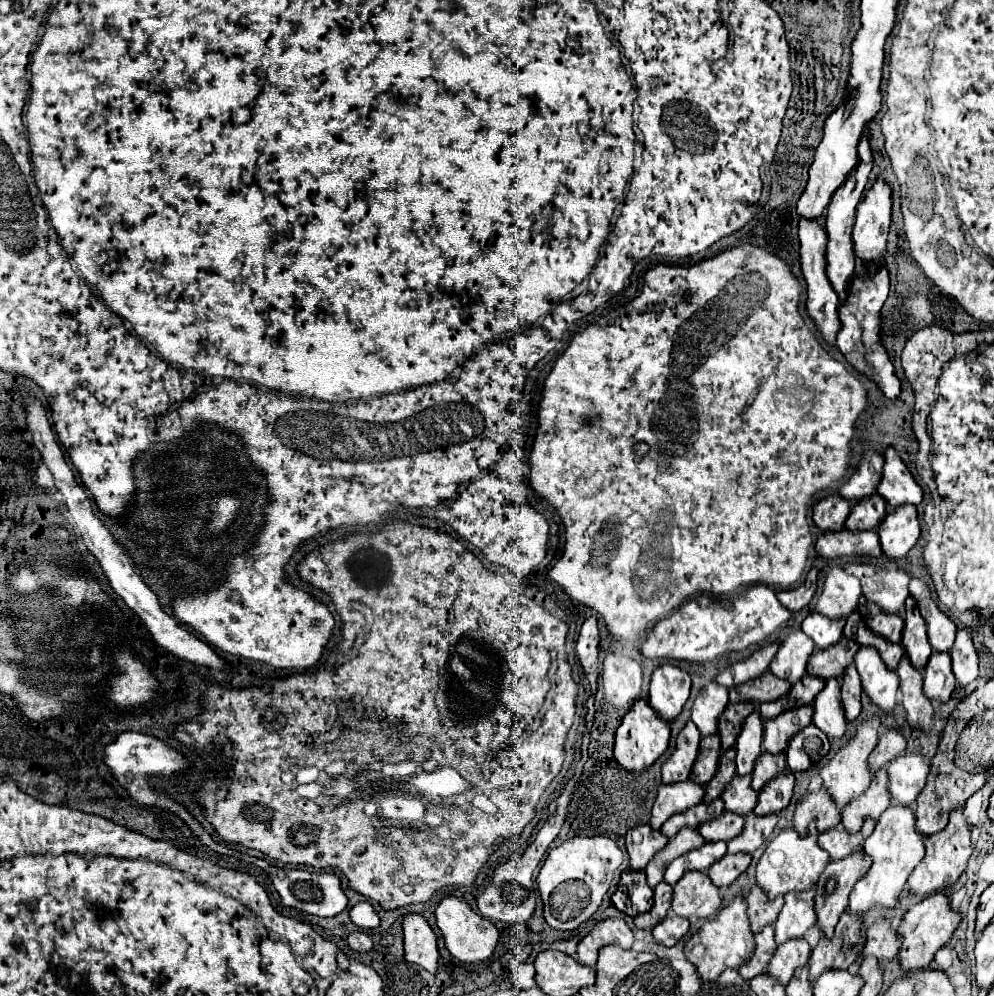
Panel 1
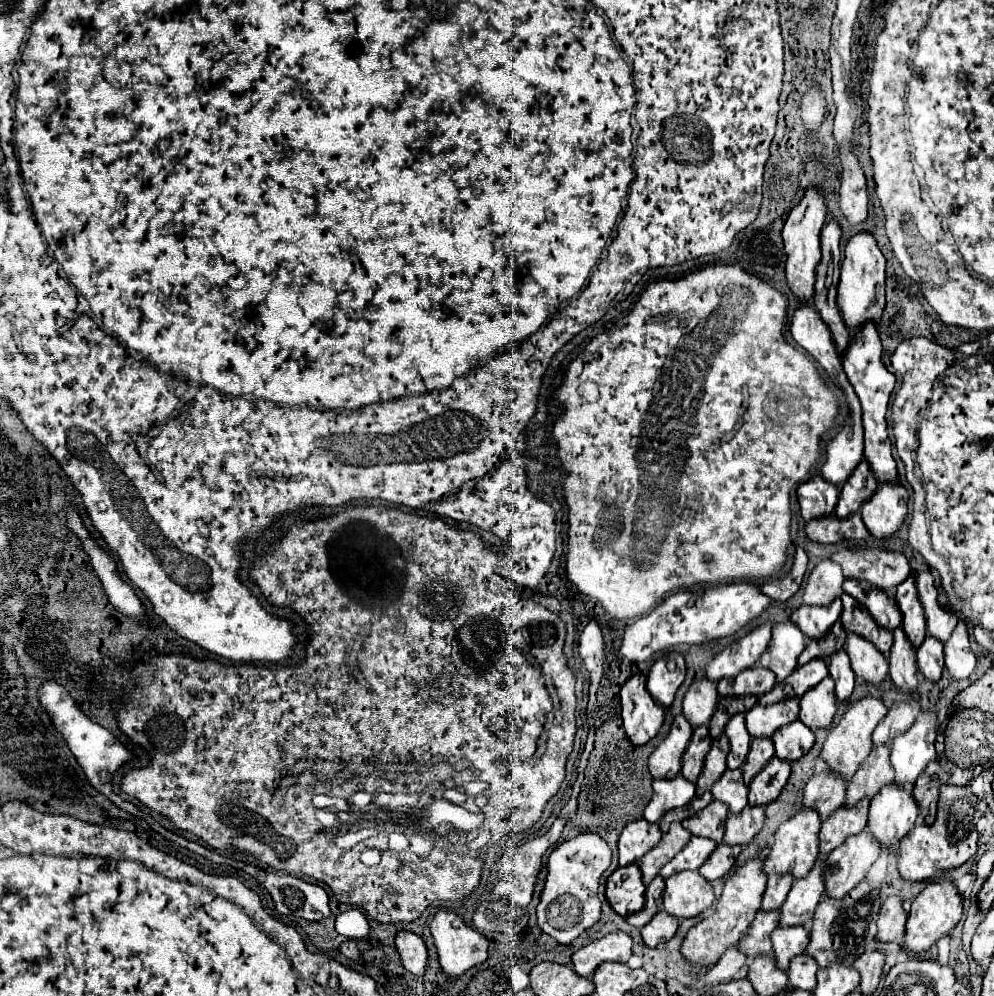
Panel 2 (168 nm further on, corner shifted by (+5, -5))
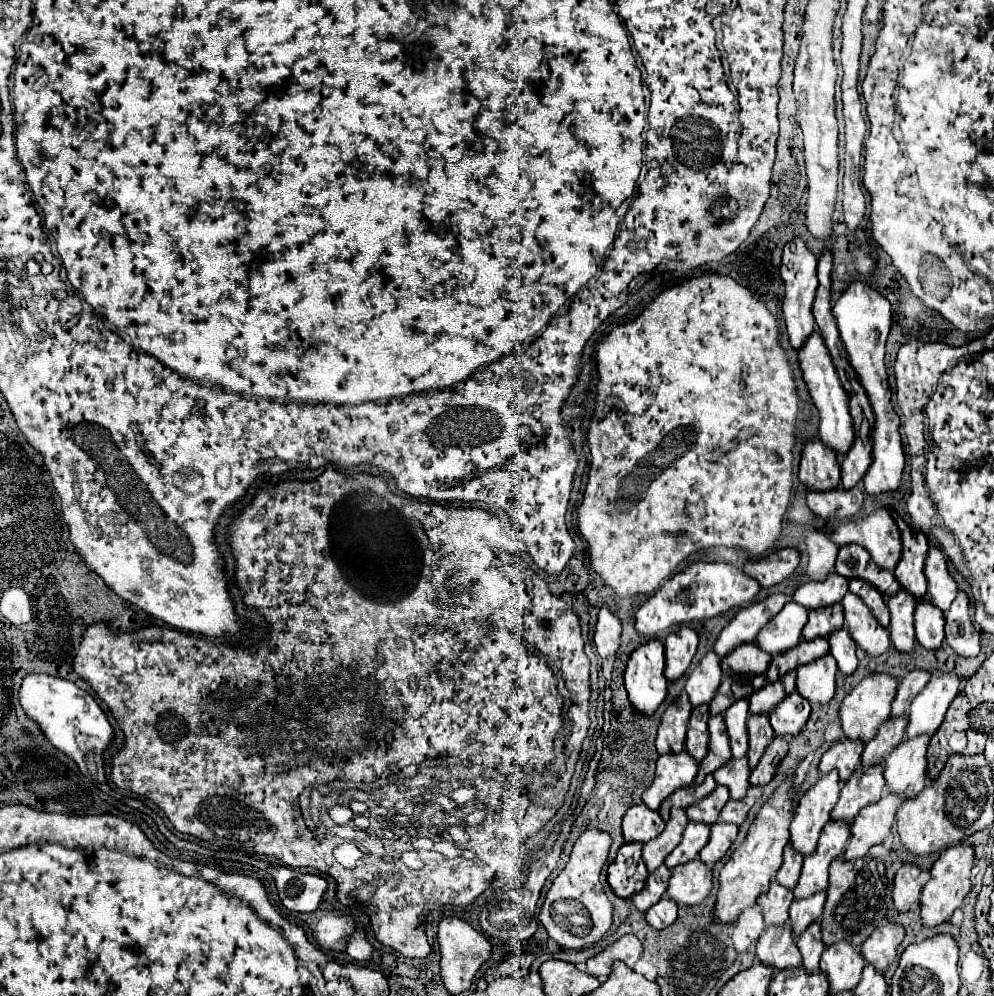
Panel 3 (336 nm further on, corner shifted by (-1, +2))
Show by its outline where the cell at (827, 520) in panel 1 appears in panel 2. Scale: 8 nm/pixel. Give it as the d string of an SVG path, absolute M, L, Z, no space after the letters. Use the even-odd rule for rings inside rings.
M811 478L803 482L803 486L799 486L797 496L801 506L801 516L805 522L809 522L835 514L839 490L835 486L827 486L823 478Z

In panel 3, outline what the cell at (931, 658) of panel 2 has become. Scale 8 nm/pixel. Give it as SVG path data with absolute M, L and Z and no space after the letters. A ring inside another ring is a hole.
M927 597L919 599L915 605L915 633L917 633L917 641L933 651L941 645L943 641L943 611L939 607L935 607Z

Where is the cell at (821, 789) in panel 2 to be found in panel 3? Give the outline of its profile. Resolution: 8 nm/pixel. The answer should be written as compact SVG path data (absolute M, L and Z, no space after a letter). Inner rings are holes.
M841 739L841 741L833 743L823 753L821 763L819 763L819 771L825 775L825 773L837 769L839 775L841 775L841 781L847 781L859 765L861 751L863 751L863 741L859 741L859 739L855 739L855 741L853 739Z

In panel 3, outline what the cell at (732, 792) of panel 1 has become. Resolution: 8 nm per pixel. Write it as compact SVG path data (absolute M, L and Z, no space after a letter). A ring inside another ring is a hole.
M731 759L723 767L719 767L713 777L719 785L725 785L731 793L731 799L741 799L749 787L749 775L751 769L747 765L747 759Z

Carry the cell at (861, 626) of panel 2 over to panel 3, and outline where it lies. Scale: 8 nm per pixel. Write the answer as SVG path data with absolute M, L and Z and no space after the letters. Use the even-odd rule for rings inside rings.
M849 579L849 591L859 595L863 599L863 603L871 609L871 613L879 619L881 625L889 625L889 609L887 609L887 603L883 599L883 595L867 581L863 579Z

